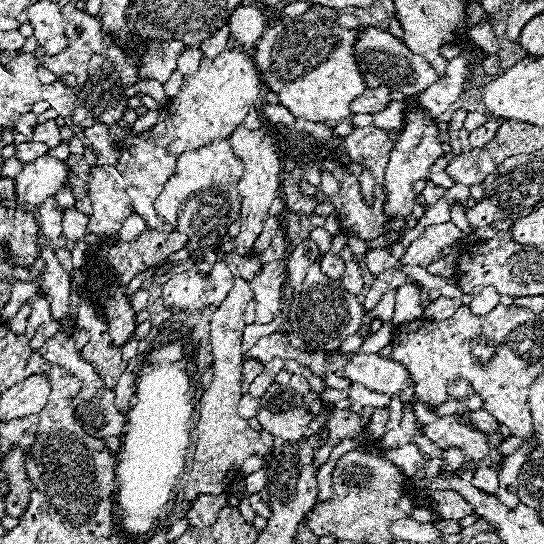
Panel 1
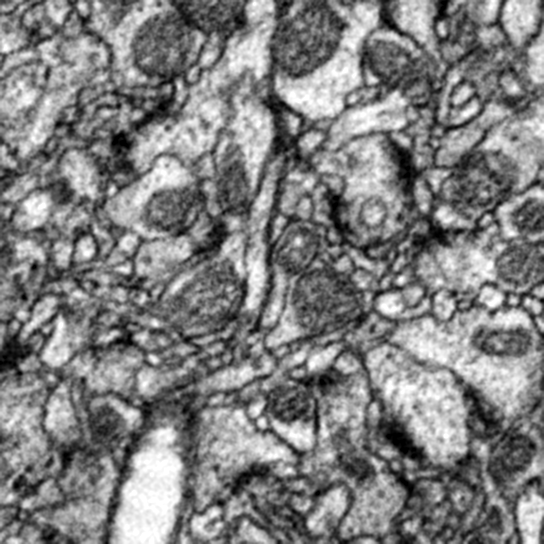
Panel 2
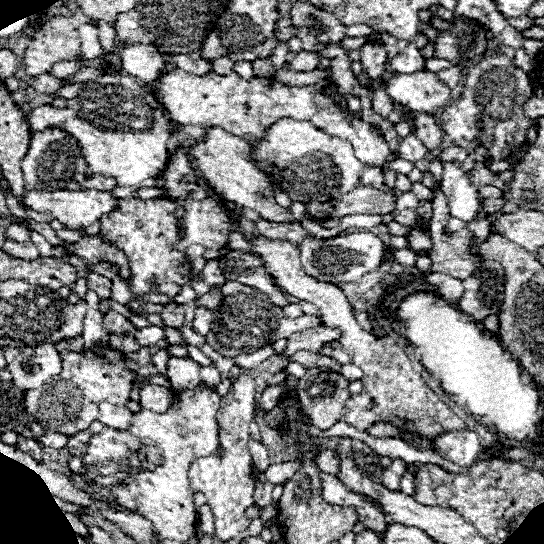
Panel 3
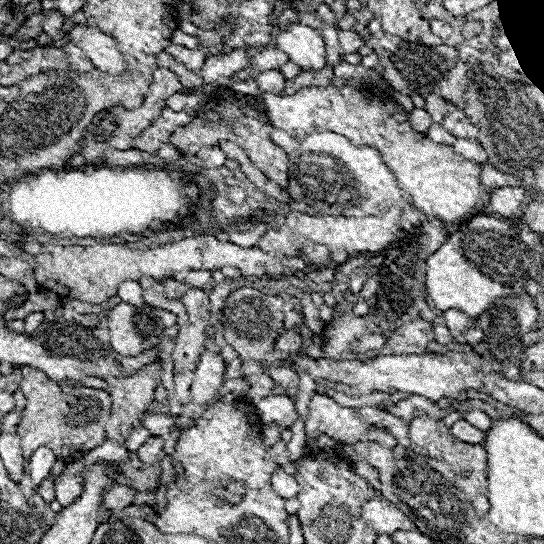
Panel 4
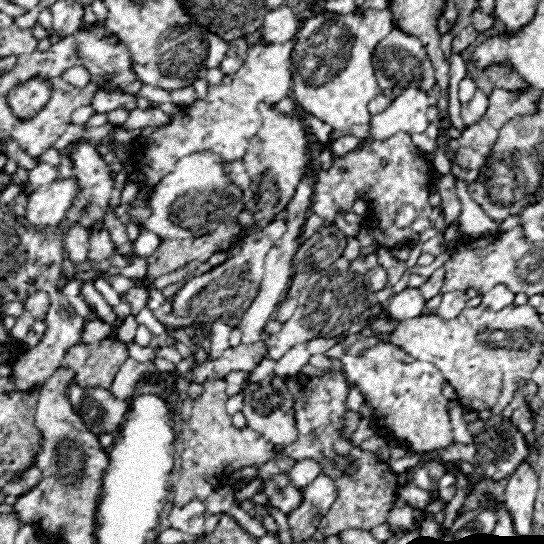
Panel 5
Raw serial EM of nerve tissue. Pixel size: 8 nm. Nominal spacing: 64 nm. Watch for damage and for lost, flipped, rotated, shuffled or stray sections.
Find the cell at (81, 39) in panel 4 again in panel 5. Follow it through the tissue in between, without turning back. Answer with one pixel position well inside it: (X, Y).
(68, 314)

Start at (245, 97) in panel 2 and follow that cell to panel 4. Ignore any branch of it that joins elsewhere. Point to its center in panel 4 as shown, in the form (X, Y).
(354, 235)

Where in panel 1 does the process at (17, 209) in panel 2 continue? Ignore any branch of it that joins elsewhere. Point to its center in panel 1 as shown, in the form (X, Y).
(38, 180)

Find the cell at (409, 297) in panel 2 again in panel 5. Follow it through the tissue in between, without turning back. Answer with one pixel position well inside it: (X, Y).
(429, 290)

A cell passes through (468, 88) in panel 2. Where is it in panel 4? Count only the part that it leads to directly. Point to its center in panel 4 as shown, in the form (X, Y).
(477, 418)

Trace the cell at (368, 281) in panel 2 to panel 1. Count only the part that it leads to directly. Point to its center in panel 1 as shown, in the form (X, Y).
(351, 279)

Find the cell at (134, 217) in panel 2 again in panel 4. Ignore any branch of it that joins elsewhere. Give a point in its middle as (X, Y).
(326, 172)

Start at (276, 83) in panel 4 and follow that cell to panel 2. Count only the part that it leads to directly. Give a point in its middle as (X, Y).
(85, 248)

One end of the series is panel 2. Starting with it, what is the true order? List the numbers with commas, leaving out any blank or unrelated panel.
2, 5, 3, 1, 4

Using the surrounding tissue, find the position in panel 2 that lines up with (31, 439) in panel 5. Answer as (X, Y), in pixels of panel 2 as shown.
(40, 449)

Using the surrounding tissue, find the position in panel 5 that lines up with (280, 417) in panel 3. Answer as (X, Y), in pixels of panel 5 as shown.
(322, 396)

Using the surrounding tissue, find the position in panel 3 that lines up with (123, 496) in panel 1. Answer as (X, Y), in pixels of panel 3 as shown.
(512, 377)

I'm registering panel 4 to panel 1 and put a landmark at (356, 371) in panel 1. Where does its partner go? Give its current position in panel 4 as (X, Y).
(206, 367)

